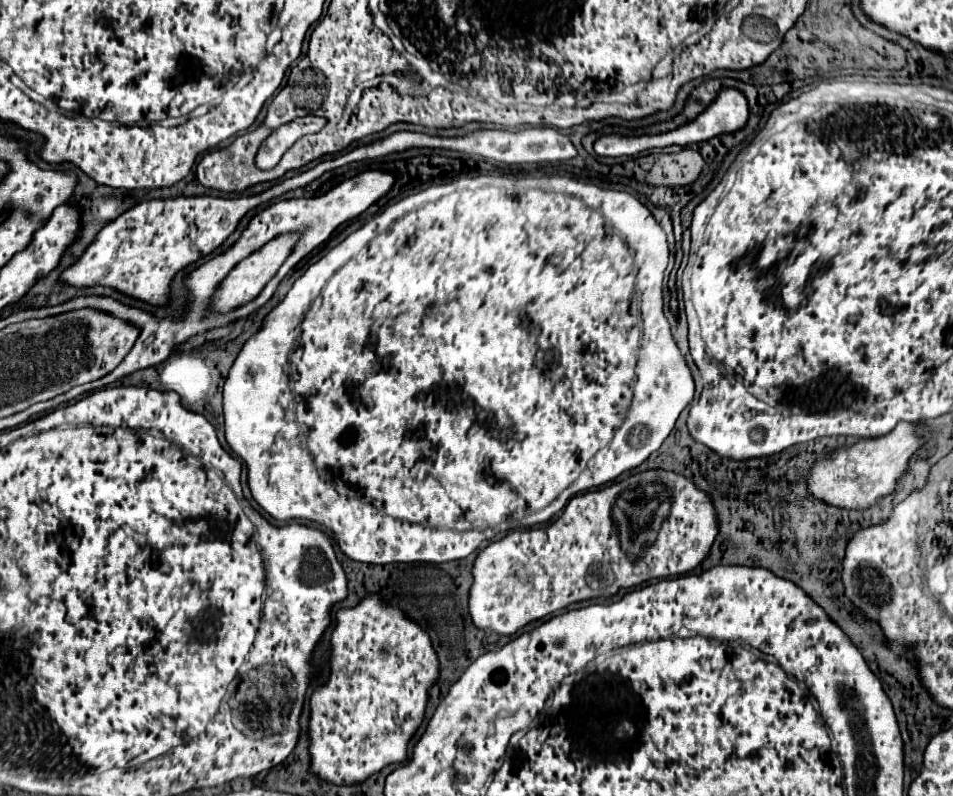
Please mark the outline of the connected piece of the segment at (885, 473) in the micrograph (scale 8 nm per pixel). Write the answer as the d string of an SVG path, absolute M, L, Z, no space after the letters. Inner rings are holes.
M901 421L885 437L859 441L853 447L841 447L829 459L815 463L809 475L811 495L823 499L829 505L845 509L865 509L875 505L879 497L895 491L895 483L905 473L909 457L921 445L921 439L915 435L915 425L917 423Z

